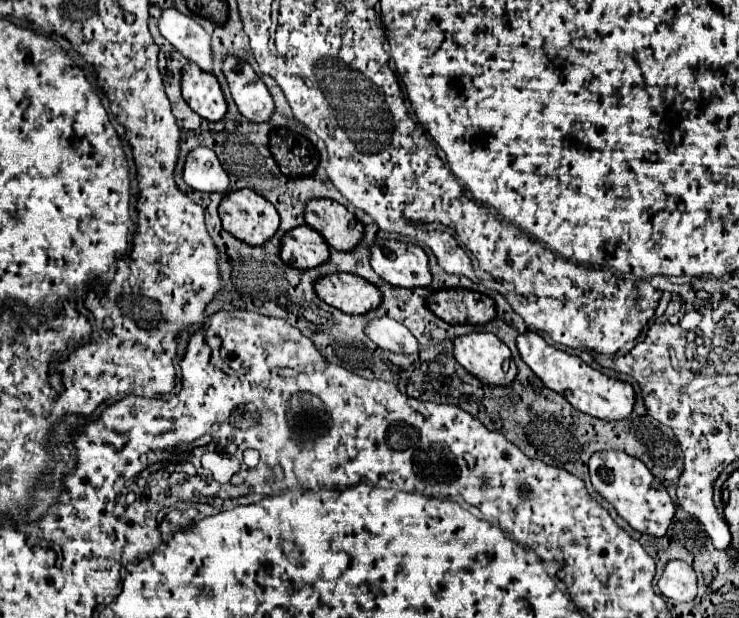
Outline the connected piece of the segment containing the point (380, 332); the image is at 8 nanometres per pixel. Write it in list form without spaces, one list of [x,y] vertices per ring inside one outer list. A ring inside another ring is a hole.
[[[388,317],[374,319],[366,327],[366,333],[380,349],[386,349],[392,353],[402,353],[402,355],[418,353],[416,337],[402,323],[398,323],[394,319],[388,319]]]

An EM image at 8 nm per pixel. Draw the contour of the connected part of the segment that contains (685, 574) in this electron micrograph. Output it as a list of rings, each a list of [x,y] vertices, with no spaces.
[[[672,559],[666,563],[664,573],[658,579],[658,589],[664,597],[692,601],[696,597],[696,573],[688,563]]]

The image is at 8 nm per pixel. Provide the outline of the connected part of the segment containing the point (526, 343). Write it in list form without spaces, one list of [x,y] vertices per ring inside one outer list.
[[[534,331],[520,335],[516,339],[516,345],[518,345],[518,351],[520,351],[522,359],[526,361],[526,365],[544,381],[544,385],[548,389],[560,393],[574,409],[578,409],[586,415],[592,415],[596,419],[604,419],[604,421],[620,421],[620,419],[628,419],[632,415],[634,389],[630,383],[612,379],[612,377],[604,375],[602,371],[592,369],[580,357],[568,355],[566,351],[560,351],[560,349],[548,345]]]

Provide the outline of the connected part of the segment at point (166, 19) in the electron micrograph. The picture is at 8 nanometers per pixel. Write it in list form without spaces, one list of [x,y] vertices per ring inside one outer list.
[[[166,9],[162,11],[158,29],[188,61],[198,65],[202,71],[212,71],[212,47],[210,35],[188,15]]]

